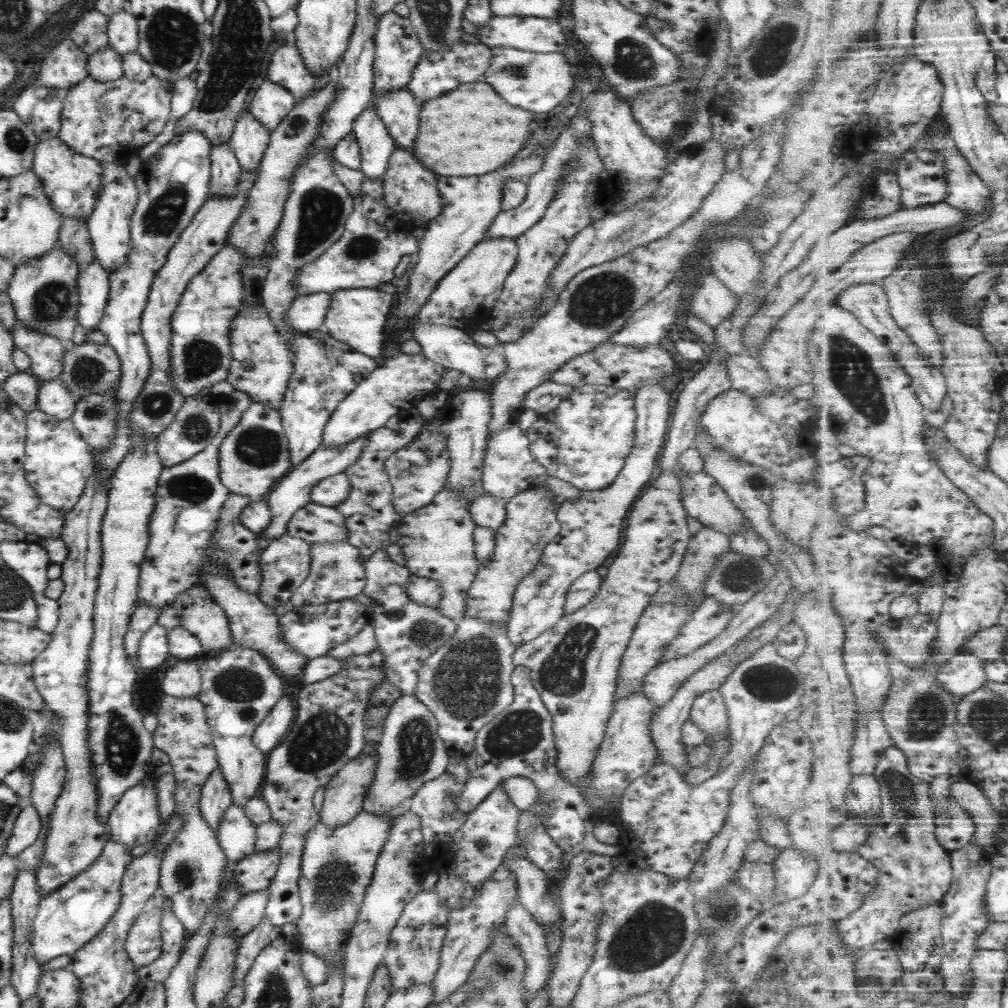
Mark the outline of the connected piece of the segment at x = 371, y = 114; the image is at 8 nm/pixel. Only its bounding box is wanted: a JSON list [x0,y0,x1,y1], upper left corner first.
[351,106,397,178]

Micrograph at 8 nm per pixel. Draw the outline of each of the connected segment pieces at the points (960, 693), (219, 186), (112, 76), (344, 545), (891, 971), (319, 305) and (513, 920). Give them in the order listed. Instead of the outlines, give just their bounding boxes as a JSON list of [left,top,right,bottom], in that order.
[[936,649,989,700],[208,142,241,196],[86,45,122,82],[290,541,365,607],[857,950,903,988],[283,293,329,334],[502,894,550,1001]]

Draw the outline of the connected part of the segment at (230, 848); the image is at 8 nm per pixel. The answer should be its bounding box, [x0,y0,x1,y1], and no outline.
[216,804,255,862]

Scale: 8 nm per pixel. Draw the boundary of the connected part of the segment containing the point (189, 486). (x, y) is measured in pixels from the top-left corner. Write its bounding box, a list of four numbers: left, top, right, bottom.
[136,390,250,610]

